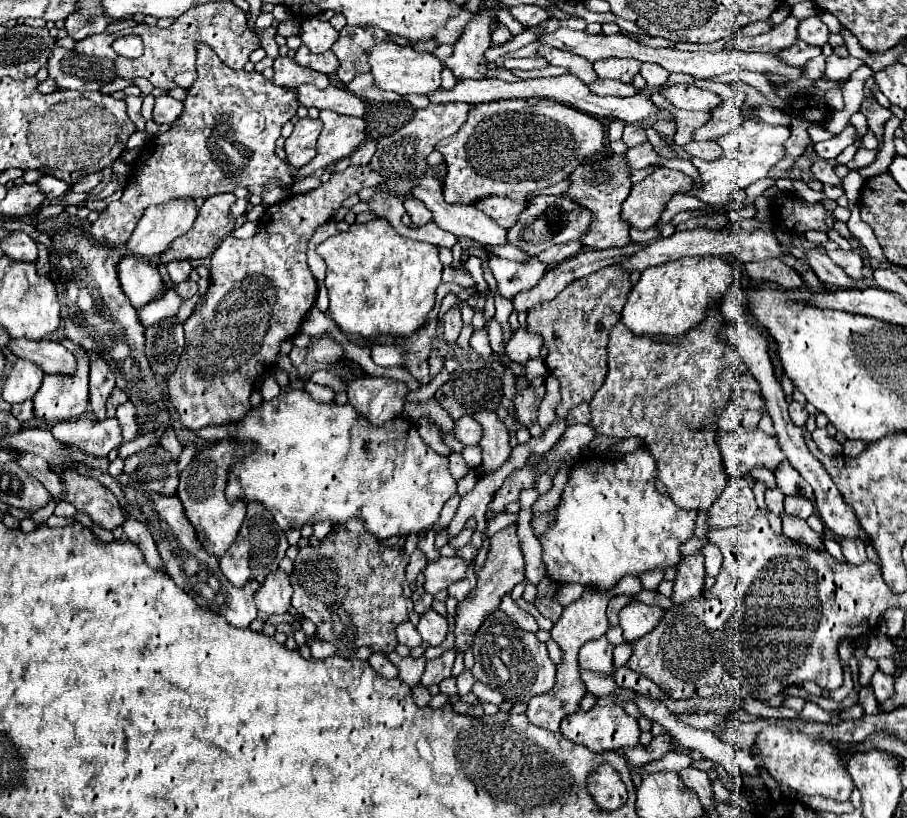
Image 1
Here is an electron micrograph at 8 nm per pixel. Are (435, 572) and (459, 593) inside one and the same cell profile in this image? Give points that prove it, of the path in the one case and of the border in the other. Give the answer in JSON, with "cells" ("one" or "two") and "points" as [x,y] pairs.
{"cells":"two","points":[[447,589],[450,585],[452,585],[452,583],[461,581],[462,579],[466,578],[467,572],[469,572],[469,566],[472,563]]}

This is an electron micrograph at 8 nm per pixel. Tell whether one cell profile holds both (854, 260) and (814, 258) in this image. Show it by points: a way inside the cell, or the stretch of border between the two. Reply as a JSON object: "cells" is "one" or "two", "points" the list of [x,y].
{"cells":"two","points":[[827,254],[836,265],[839,265],[847,274],[850,274],[850,277],[857,278],[859,282]]}

